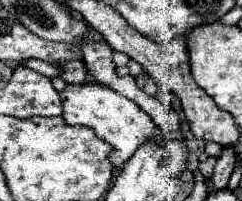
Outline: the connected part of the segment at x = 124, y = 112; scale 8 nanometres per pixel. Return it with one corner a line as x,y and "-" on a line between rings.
67,83
67,87
59,95
63,101
63,119
69,125
91,127
97,137
107,141
115,149
111,153
111,163
117,169
123,167
123,163
135,153
141,143
161,137
157,125
143,109
139,109
137,103
127,97
121,97
103,83

